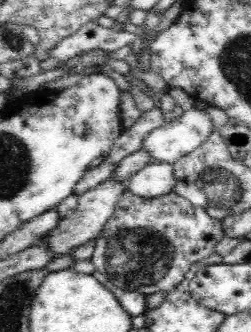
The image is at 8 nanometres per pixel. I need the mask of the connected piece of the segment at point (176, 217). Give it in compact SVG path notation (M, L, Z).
M127 190L123 193L123 197L118 201L114 212L95 240L94 251L90 261L93 262L97 271L96 274L99 277L102 278L103 271L105 271L105 257L103 257L103 253L107 249L107 241L117 231L129 233L129 231L140 227L153 227L165 239L169 239L173 243L173 247L175 247L175 257L173 257L171 267L165 273L165 277L159 283L155 283L155 285L141 287L141 292L146 295L157 293L157 291L165 291L165 293L173 291L183 281L185 274L190 270L191 264L211 257L215 253L215 245L225 235L225 228L222 227L221 219L215 219L214 216L211 216L206 211L205 207L192 206L187 199L180 197L173 191L154 199L144 199Z

